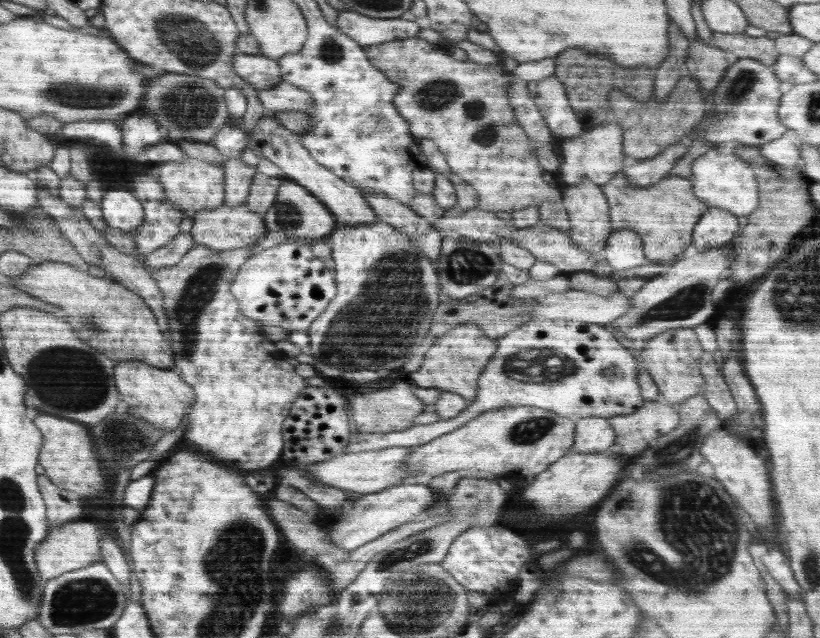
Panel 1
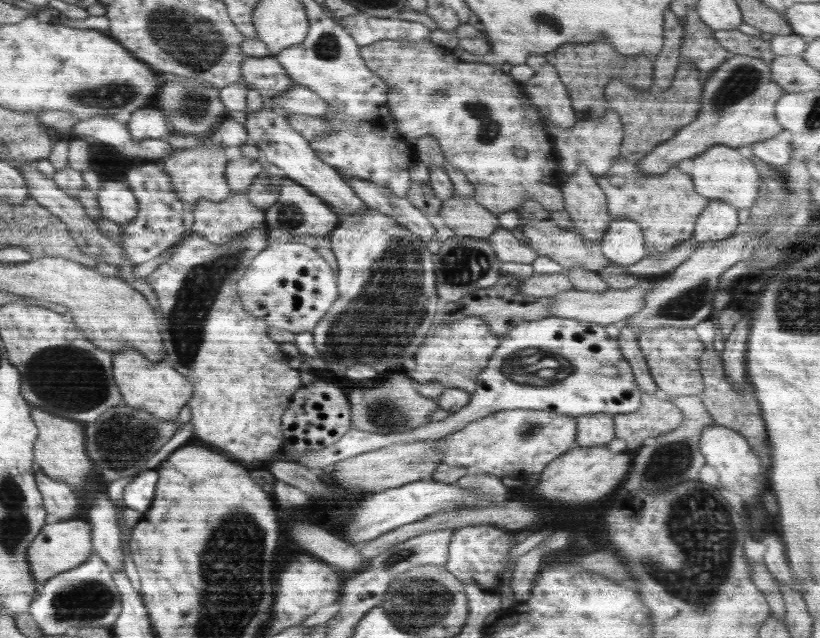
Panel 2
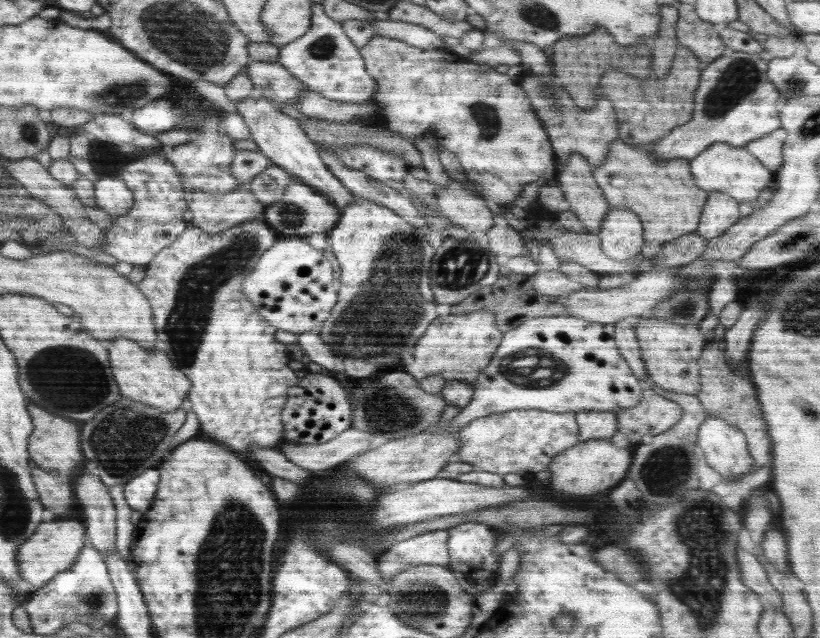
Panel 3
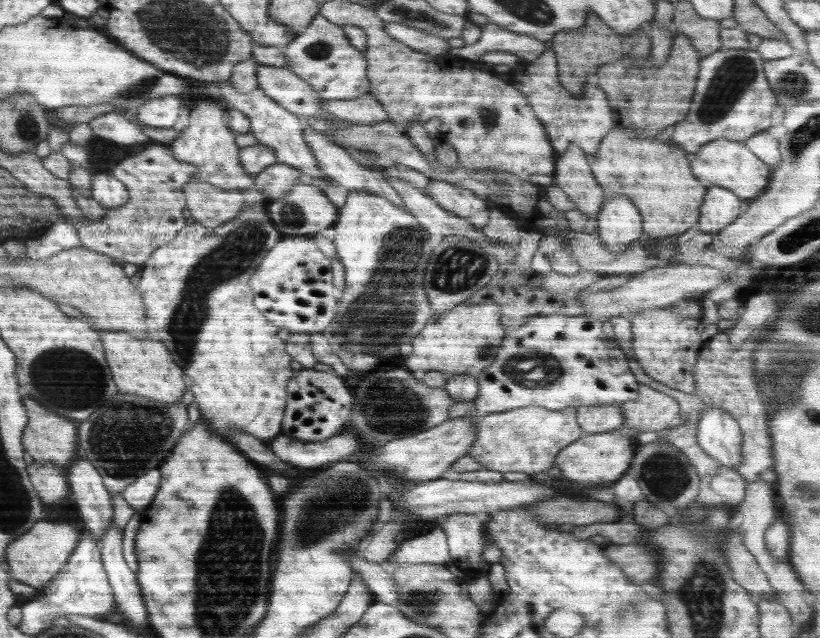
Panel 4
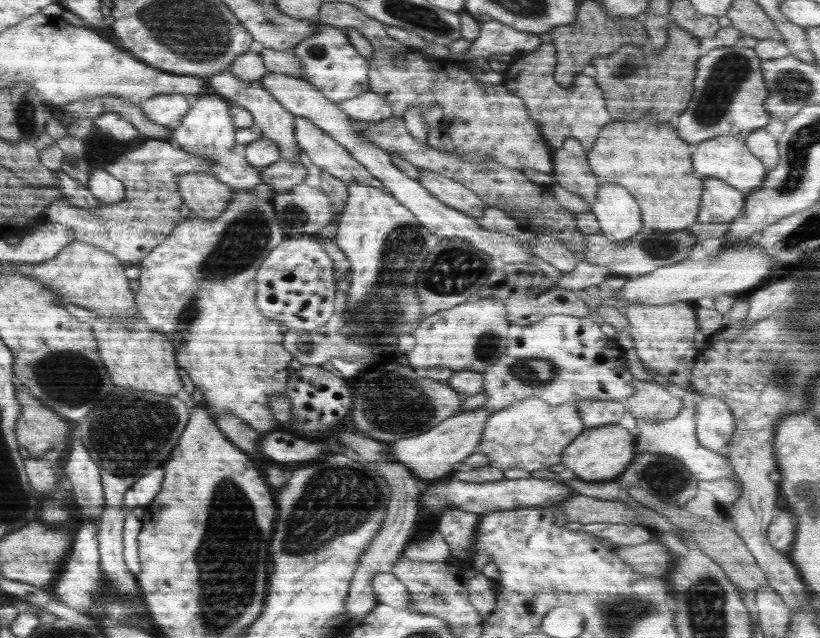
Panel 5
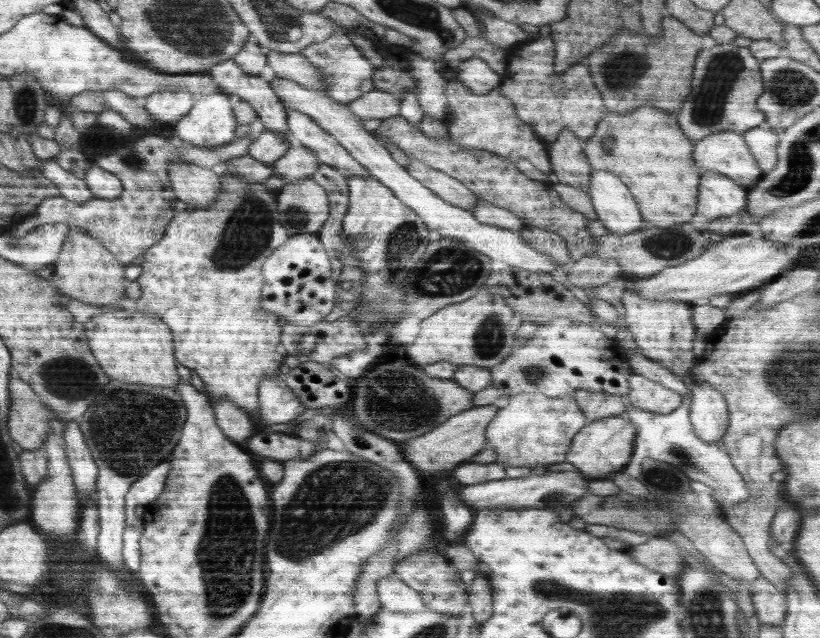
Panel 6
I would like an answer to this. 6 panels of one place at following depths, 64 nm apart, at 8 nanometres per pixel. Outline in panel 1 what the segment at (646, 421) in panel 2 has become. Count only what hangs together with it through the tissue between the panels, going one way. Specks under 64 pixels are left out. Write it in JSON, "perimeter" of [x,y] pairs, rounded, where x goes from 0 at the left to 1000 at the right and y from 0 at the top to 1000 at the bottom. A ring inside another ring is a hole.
{"perimeter":[[[788,629],[776,646],[744,654],[741,661],[750,677],[750,696],[756,699],[754,712],[763,716],[780,712],[799,687],[820,677],[829,652],[826,638]]]}

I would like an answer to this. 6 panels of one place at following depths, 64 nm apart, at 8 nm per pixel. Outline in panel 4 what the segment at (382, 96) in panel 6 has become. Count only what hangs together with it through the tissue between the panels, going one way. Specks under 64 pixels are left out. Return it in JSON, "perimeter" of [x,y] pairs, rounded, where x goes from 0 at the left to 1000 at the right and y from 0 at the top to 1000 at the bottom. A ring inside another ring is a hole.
{"perimeter":[[[454,147],[432,157],[399,157],[393,155],[395,176],[405,179],[407,185],[423,188],[430,194],[456,194],[473,188],[468,168]]]}

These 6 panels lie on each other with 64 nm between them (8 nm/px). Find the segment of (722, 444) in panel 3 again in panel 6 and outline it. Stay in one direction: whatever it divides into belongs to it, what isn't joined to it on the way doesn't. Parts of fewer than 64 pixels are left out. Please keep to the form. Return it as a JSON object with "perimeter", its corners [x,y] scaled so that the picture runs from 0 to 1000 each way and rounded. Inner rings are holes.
{"perimeter":[[[841,596],[845,608],[841,658],[849,683],[863,696],[878,693],[888,671],[889,649],[884,625],[866,602]]]}

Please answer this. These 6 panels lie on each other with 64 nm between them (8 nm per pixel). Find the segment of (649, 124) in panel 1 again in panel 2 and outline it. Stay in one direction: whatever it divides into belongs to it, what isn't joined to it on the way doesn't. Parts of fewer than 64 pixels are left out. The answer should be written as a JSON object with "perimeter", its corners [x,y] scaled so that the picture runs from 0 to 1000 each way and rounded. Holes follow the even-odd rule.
{"perimeter":[[[829,96],[827,110],[820,122],[820,132],[815,139],[805,144],[796,136],[796,141],[778,144],[771,135],[761,132],[759,125],[746,125],[737,138],[737,150],[740,165],[751,176],[760,197],[759,229],[763,238],[778,238],[789,241],[799,229],[817,219],[824,213],[824,207],[834,197],[839,197],[849,188],[854,172],[854,150],[856,150],[856,119],[851,107],[846,107],[841,97]]]}

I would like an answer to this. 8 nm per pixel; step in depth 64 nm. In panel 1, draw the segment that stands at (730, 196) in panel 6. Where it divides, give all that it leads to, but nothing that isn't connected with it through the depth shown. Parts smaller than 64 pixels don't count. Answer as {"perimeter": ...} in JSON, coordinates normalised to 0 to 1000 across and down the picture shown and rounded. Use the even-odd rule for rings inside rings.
{"perimeter":[[[862,326],[845,361],[844,392],[856,395],[888,382],[900,361],[900,343],[893,332],[878,326]]]}

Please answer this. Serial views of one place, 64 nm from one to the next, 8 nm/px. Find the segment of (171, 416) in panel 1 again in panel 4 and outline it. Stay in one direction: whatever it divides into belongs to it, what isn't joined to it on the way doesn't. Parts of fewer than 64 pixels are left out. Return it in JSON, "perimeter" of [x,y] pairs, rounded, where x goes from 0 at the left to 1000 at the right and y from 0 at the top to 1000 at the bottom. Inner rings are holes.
{"perimeter":[[[122,519],[122,527],[129,544],[132,571],[137,571],[134,574],[137,592],[140,602],[145,603],[146,614],[178,622],[200,635],[220,630],[230,608],[230,596],[226,583],[210,564],[209,553],[200,539],[190,538],[183,530],[170,533],[151,520],[124,522]]]}

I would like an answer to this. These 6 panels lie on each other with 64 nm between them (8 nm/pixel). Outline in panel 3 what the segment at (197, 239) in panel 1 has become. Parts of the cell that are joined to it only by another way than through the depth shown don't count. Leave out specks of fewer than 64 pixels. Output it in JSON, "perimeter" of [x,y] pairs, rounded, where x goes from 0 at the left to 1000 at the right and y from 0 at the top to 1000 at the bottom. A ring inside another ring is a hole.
{"perimeter":[[[300,293],[276,304],[254,304],[239,298],[230,303],[228,315],[235,334],[233,353],[246,357],[259,370],[302,345],[322,342],[323,324]]]}

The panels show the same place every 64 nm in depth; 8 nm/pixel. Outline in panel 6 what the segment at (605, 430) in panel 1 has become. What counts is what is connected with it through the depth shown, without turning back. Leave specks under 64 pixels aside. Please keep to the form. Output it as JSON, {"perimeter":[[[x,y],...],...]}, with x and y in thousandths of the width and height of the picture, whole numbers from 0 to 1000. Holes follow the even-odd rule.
{"perimeter":[[[702,614],[700,627],[712,646],[717,663],[744,652],[756,652],[763,643],[759,622],[738,621],[735,616]]]}

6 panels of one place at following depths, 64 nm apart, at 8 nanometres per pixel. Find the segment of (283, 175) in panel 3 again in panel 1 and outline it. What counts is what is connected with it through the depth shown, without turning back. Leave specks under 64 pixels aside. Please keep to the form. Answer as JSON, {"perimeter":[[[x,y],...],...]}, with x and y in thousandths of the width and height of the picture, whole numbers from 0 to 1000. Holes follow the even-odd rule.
{"perimeter":[[[312,270],[307,281],[307,292],[300,310],[300,323],[312,332],[312,335],[321,335],[332,323],[339,293],[346,285],[343,276],[329,276],[324,270]]]}

